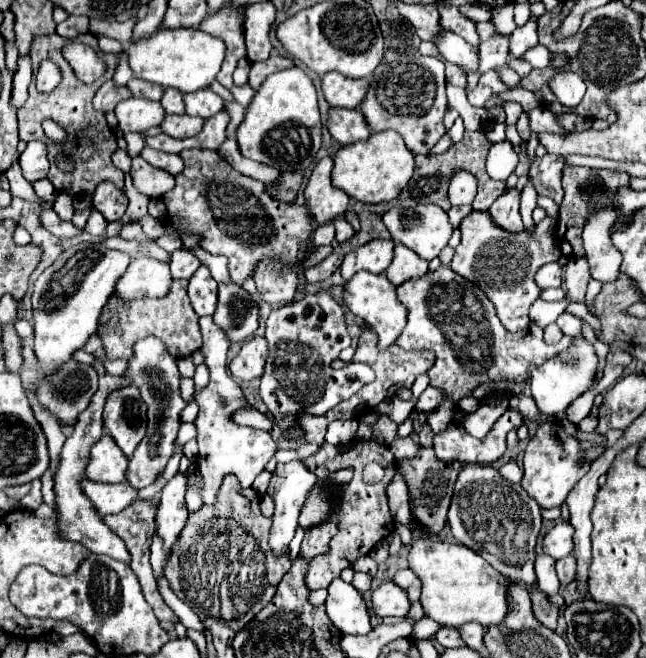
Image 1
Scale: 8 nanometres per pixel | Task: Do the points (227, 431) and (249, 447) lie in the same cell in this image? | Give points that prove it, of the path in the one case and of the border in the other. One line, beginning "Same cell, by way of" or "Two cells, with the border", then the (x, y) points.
Same cell, by way of (238, 442)

